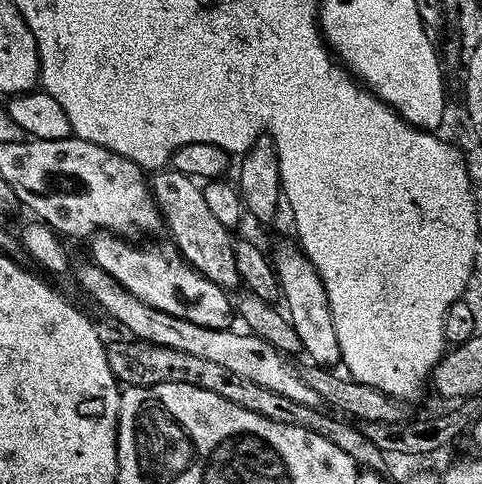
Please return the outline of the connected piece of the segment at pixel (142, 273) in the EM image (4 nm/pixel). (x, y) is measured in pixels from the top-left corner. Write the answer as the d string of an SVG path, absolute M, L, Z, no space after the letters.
M99 233L92 239L93 263L97 264L106 273L114 277L123 287L125 287L133 296L140 298L145 304L153 308L160 309L161 312L170 313L173 316L188 320L201 328L227 329L231 324L230 318L234 316L234 308L227 298L227 291L186 263L182 257L171 249L162 248L136 248L129 241L123 240L111 233Z

